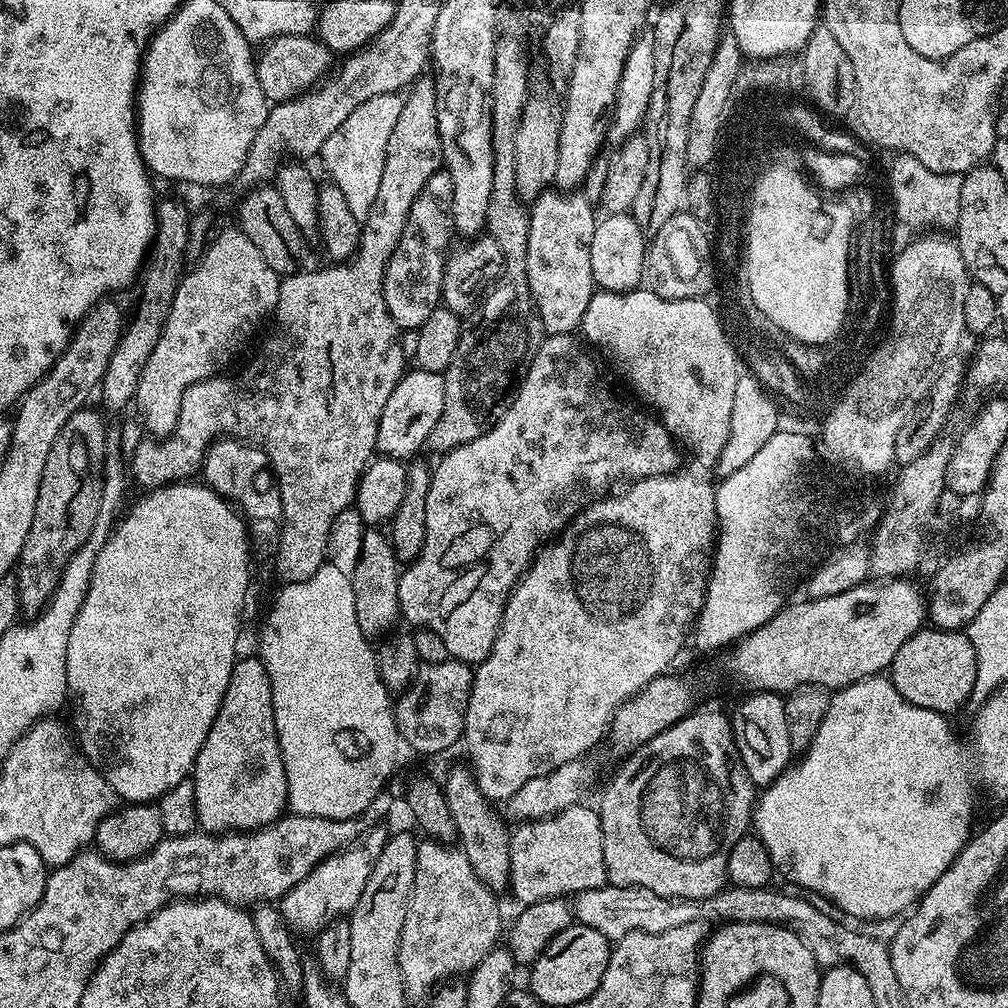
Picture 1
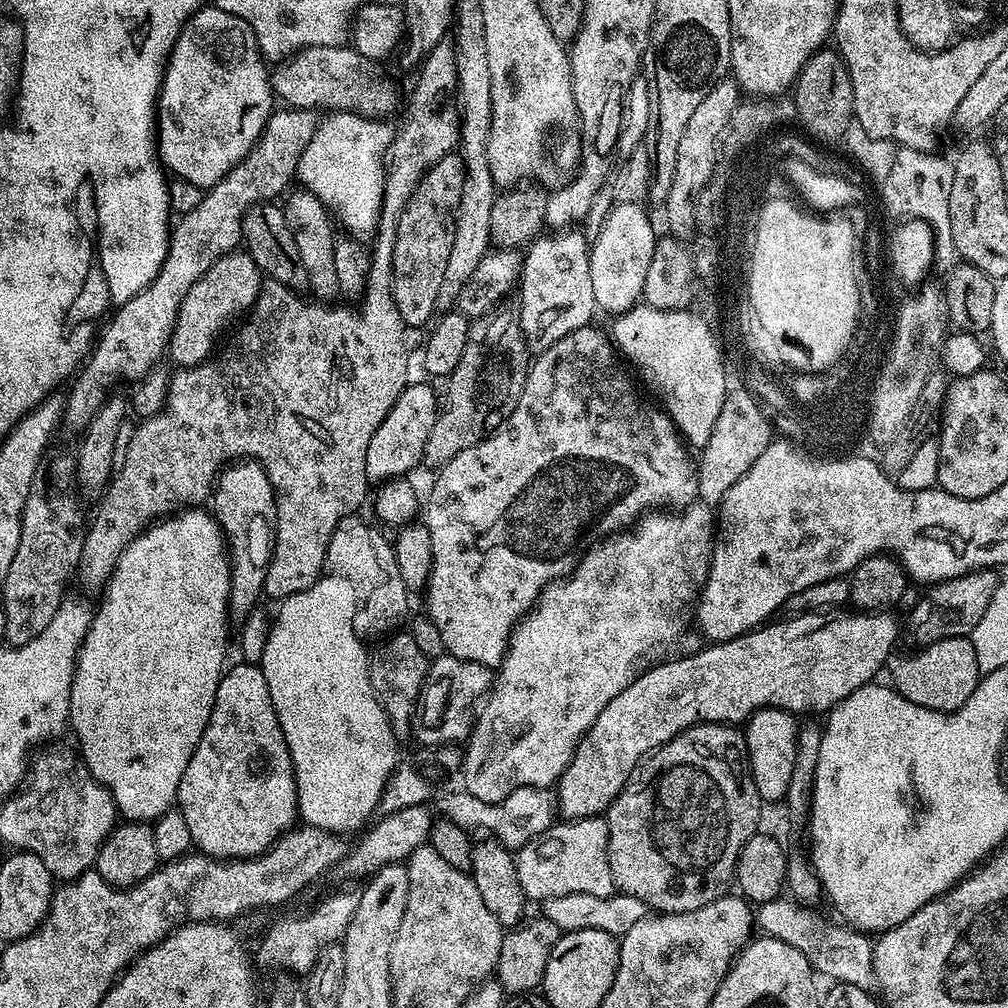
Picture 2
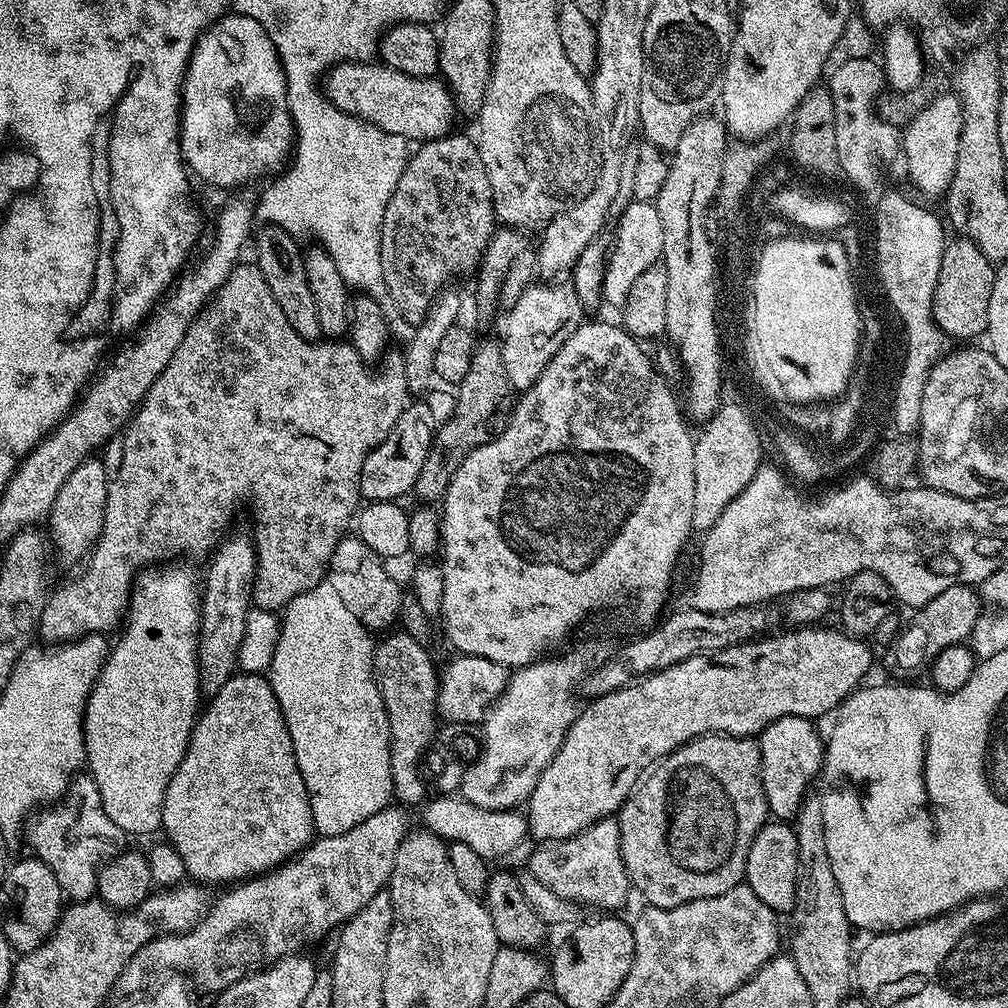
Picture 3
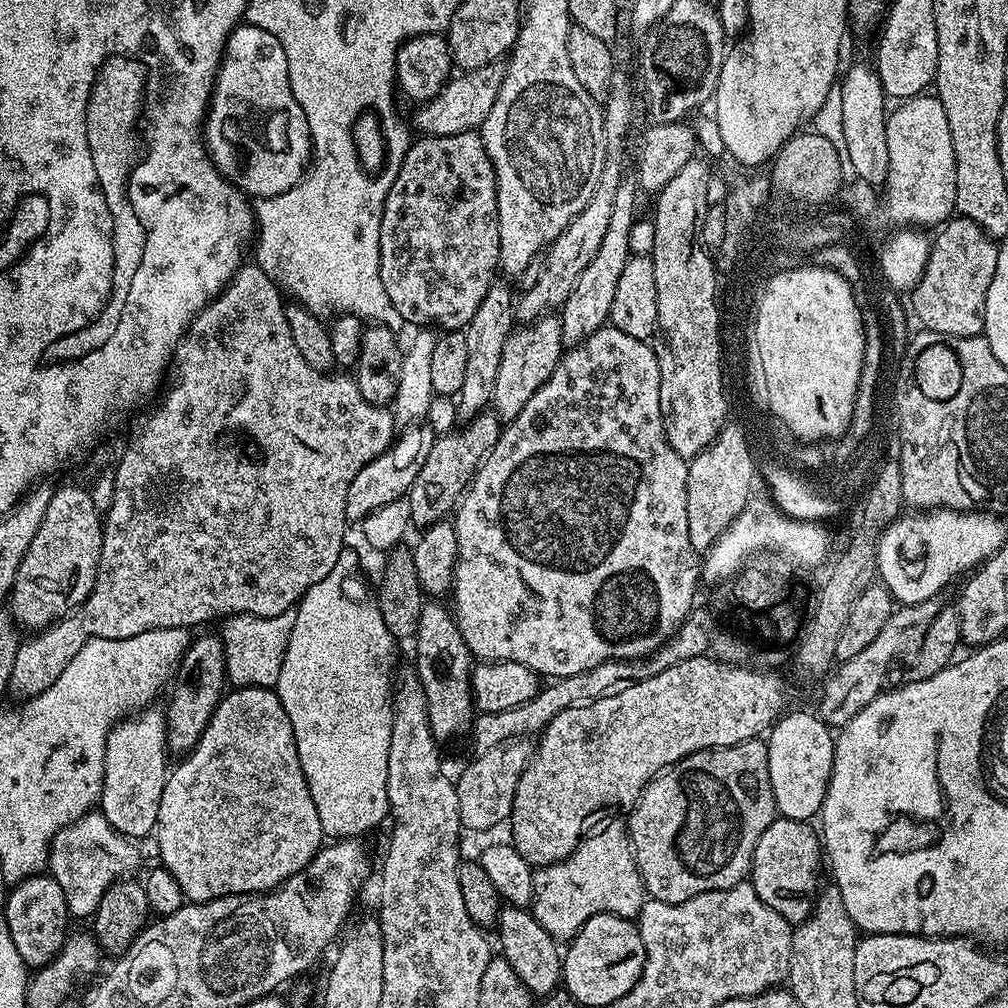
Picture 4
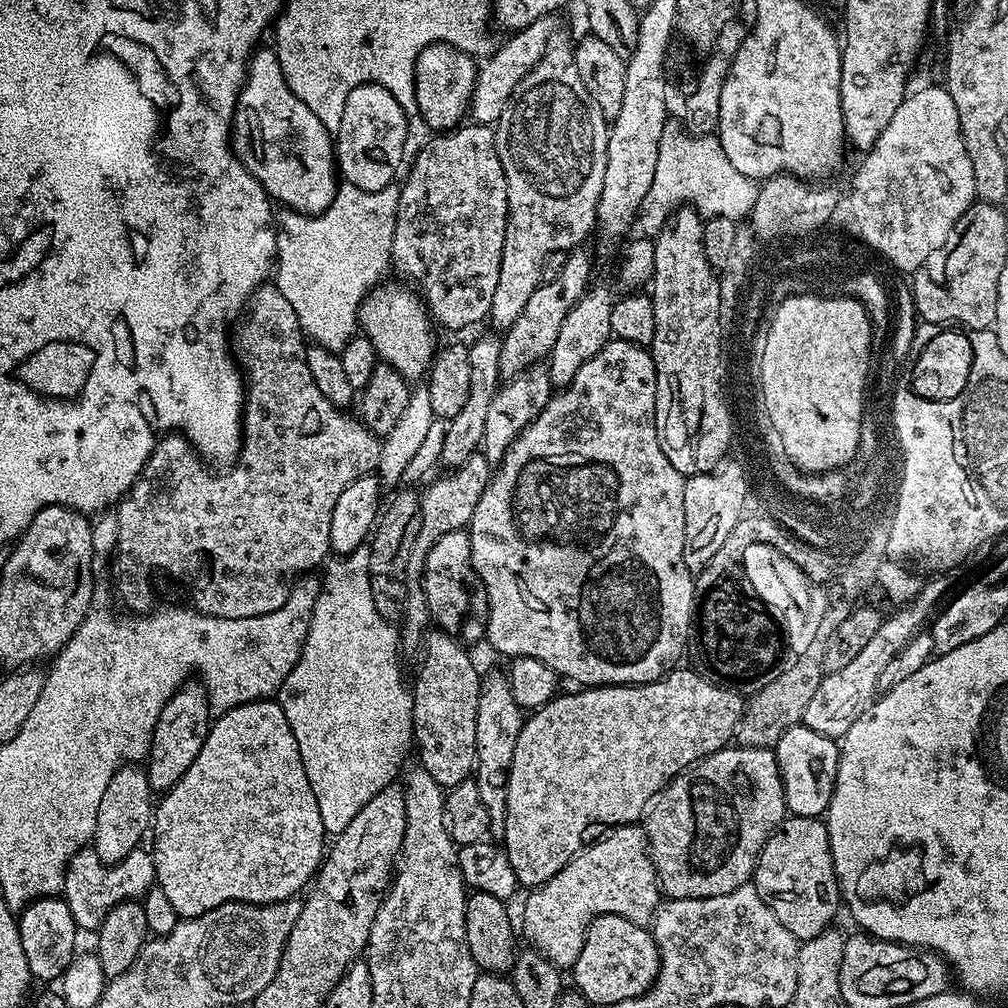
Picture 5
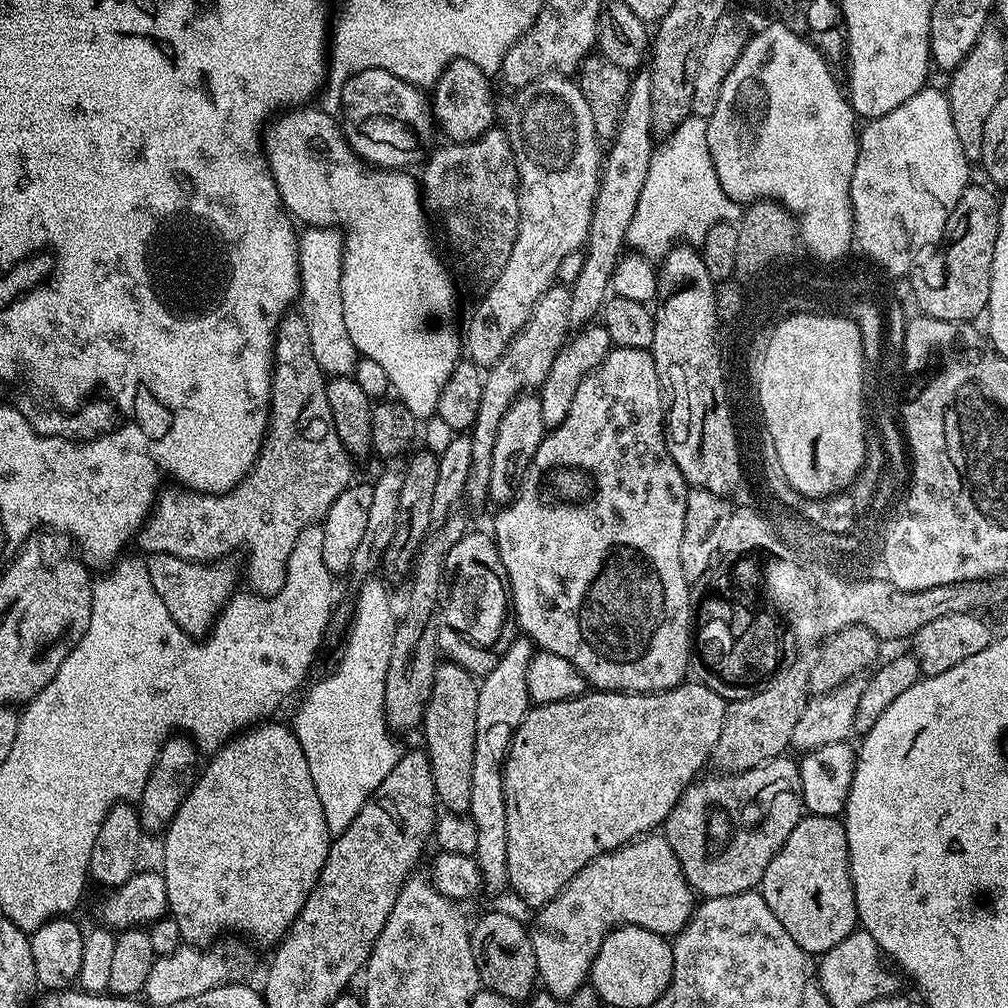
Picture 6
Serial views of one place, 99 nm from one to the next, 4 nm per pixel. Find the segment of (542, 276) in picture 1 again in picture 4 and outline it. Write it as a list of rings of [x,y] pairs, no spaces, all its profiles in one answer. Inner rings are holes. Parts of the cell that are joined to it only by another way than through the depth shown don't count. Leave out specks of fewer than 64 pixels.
[[[556,314],[521,323],[508,335],[506,346],[502,346],[502,362],[498,362],[498,382],[494,382],[494,398],[491,402],[491,407],[501,421],[507,422],[522,414],[522,406],[526,406],[526,402],[538,394],[550,374],[554,374],[565,351],[562,326]]]

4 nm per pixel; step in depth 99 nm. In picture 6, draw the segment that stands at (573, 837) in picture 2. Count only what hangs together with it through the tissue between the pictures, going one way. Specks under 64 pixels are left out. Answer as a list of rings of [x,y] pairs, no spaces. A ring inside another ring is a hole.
[[[645,834],[630,844],[596,856],[560,891],[559,896],[555,896],[537,911],[540,913],[533,918],[532,924],[530,923],[539,983],[557,1000],[568,1000],[570,994],[574,994],[574,990],[578,990],[578,986],[582,986],[589,979],[594,958],[604,937],[612,929],[619,928],[621,924],[633,924],[665,938],[672,938],[688,925],[693,911],[694,893],[685,882],[678,860],[674,858],[674,850],[670,850],[663,835]]]

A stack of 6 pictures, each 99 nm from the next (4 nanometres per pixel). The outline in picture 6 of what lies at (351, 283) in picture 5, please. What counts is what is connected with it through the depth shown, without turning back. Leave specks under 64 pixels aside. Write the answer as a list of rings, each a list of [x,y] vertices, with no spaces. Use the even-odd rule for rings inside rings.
[[[311,226],[305,227],[298,236],[298,243],[300,246],[300,295],[298,297],[298,311],[304,317],[306,322],[306,330],[310,330],[310,350],[314,350],[314,362],[318,362],[318,366],[324,371],[325,377],[331,378],[333,376],[352,376],[356,371],[356,361],[358,353],[354,342],[350,342],[350,333],[346,330],[346,314],[342,314],[342,262],[344,261],[344,237],[337,229],[334,228],[313,228]]]

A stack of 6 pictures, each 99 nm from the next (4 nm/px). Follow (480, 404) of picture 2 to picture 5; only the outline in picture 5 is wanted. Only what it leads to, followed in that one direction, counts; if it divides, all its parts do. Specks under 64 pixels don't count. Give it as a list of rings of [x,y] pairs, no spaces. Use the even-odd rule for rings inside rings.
[[[483,454],[471,456],[466,463],[458,469],[449,471],[448,476],[436,480],[428,489],[423,489],[420,497],[420,517],[422,526],[418,534],[418,542],[414,542],[414,550],[410,554],[408,567],[408,601],[404,607],[404,619],[399,629],[400,647],[405,653],[412,652],[421,647],[422,633],[429,627],[432,612],[428,609],[428,598],[424,593],[424,563],[430,550],[438,538],[444,534],[467,529],[472,523],[472,515],[487,490],[490,477],[493,475],[493,465],[489,464]],[[425,627],[425,628],[424,628]],[[424,628],[424,629],[423,629]],[[420,631],[421,636],[420,636]]]

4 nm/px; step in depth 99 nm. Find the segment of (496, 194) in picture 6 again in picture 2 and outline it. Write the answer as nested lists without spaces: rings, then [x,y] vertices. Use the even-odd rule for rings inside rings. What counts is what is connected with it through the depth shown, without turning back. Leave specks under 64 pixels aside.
[[[459,155],[444,156],[425,174],[422,182],[418,182],[410,202],[406,202],[400,215],[398,234],[394,242],[392,297],[398,306],[398,314],[402,314],[408,328],[424,328],[433,319],[432,312],[434,313],[436,308],[438,286],[442,286],[442,278],[446,274],[446,262],[450,258],[454,213],[462,198],[464,178],[464,162]]]

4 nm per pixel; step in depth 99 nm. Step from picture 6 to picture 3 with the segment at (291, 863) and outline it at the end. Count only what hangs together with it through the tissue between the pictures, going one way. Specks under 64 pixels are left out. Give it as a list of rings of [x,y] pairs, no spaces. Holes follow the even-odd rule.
[[[237,671],[231,676],[207,701],[206,707],[199,713],[196,726],[192,730],[192,736],[188,740],[188,749],[182,758],[182,762],[176,767],[176,772],[170,778],[170,786],[166,786],[166,794],[162,802],[162,822],[160,823],[163,835],[167,843],[178,850],[182,862],[186,866],[188,876],[193,881],[205,886],[212,884],[226,884],[232,886],[237,882],[243,882],[253,878],[259,878],[277,868],[285,862],[299,857],[304,849],[312,843],[314,839],[314,829],[312,826],[312,815],[310,814],[310,798],[306,786],[302,782],[302,774],[298,770],[298,762],[294,758],[294,746],[290,738],[290,730],[284,721],[282,710],[278,706],[278,698],[274,694],[271,684],[263,675],[255,672]]]

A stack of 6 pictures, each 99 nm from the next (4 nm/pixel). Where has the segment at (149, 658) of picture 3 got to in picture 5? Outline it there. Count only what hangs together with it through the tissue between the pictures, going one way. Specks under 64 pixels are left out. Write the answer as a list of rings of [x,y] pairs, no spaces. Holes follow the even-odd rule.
[[[125,766],[114,774],[106,794],[102,794],[102,806],[98,806],[98,822],[94,847],[98,858],[106,865],[118,864],[131,852],[141,847],[140,839],[149,835],[154,824],[154,793],[148,785],[148,773],[136,766]]]

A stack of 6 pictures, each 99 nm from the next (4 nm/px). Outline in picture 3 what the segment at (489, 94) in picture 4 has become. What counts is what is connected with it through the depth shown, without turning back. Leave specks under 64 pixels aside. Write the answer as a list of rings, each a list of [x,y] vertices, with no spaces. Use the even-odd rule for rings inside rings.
[[[383,62],[376,64],[336,64],[331,65],[327,73],[328,81],[322,84],[322,91],[338,110],[365,120],[374,128],[381,128],[390,134],[398,134],[409,142],[423,142],[436,140],[440,136],[447,136],[453,131],[452,119],[458,116],[456,101],[452,99],[448,85],[438,78],[425,78],[402,74],[398,70],[388,67]]]

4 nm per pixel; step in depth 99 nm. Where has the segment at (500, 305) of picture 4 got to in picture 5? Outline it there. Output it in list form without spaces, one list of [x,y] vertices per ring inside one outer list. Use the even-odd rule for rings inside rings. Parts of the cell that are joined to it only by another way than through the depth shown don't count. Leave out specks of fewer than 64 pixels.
[[[484,336],[481,340],[471,341],[468,350],[470,362],[470,398],[466,398],[466,406],[458,412],[453,420],[447,421],[444,441],[440,444],[440,456],[444,459],[445,469],[455,470],[463,466],[466,461],[477,455],[478,449],[484,442],[486,430],[486,414],[490,414],[490,402],[496,396],[502,382],[498,358],[500,357],[500,340]]]

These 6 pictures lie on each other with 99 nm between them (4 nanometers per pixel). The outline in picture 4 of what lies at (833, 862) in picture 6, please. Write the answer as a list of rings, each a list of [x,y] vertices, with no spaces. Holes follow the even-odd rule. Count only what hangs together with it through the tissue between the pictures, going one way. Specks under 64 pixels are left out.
[[[777,818],[766,826],[762,838],[758,838],[758,846],[754,846],[750,883],[762,902],[793,926],[799,926],[810,915],[818,895],[816,871],[820,860],[822,864],[822,836],[812,826],[807,820]]]

